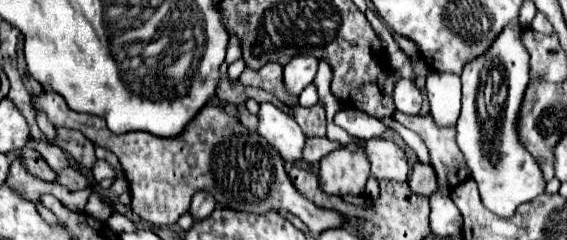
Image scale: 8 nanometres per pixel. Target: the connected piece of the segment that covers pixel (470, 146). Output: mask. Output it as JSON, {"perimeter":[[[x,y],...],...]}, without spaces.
{"perimeter":[[[506,26],[488,48],[488,54],[472,58],[472,62],[464,66],[462,112],[456,124],[458,146],[478,184],[484,206],[504,218],[510,218],[520,204],[534,200],[546,188],[540,164],[520,146],[522,142],[516,130],[520,102],[530,82],[528,50],[524,50],[520,42],[522,32],[522,26]]]}

